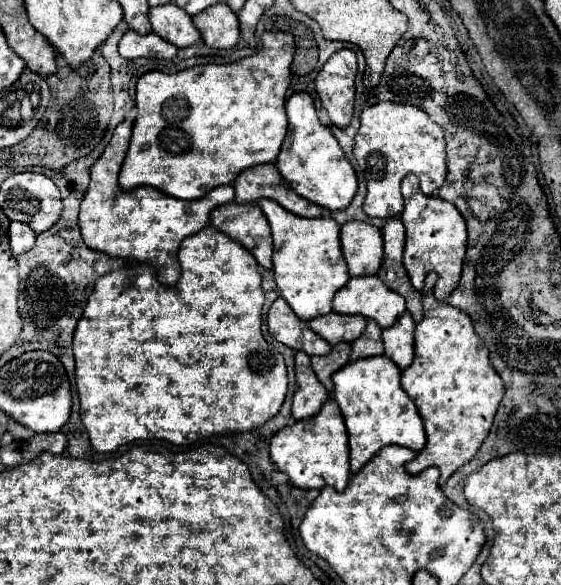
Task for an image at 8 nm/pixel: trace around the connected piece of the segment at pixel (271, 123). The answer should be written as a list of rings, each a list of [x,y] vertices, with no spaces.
[[[264,33],[262,35],[262,49],[252,57],[246,57],[246,59],[240,59],[240,61],[234,61],[234,63],[228,63],[228,65],[216,65],[216,63],[196,65],[196,67],[190,67],[190,69],[184,69],[184,71],[178,71],[178,73],[162,73],[162,71],[144,73],[136,83],[138,115],[136,115],[136,121],[134,121],[130,147],[128,147],[128,153],[126,153],[122,171],[120,171],[120,179],[118,179],[118,185],[122,187],[122,191],[132,191],[136,187],[150,185],[150,187],[162,189],[162,193],[178,197],[178,199],[198,199],[198,197],[206,195],[208,191],[212,191],[214,187],[232,183],[238,177],[238,173],[244,171],[246,167],[254,167],[254,165],[260,165],[260,163],[272,163],[276,159],[280,145],[282,145],[286,131],[288,131],[288,119],[286,119],[286,113],[284,113],[284,99],[286,99],[288,81],[290,81],[292,57],[294,57],[292,35],[288,35],[288,33]]]

